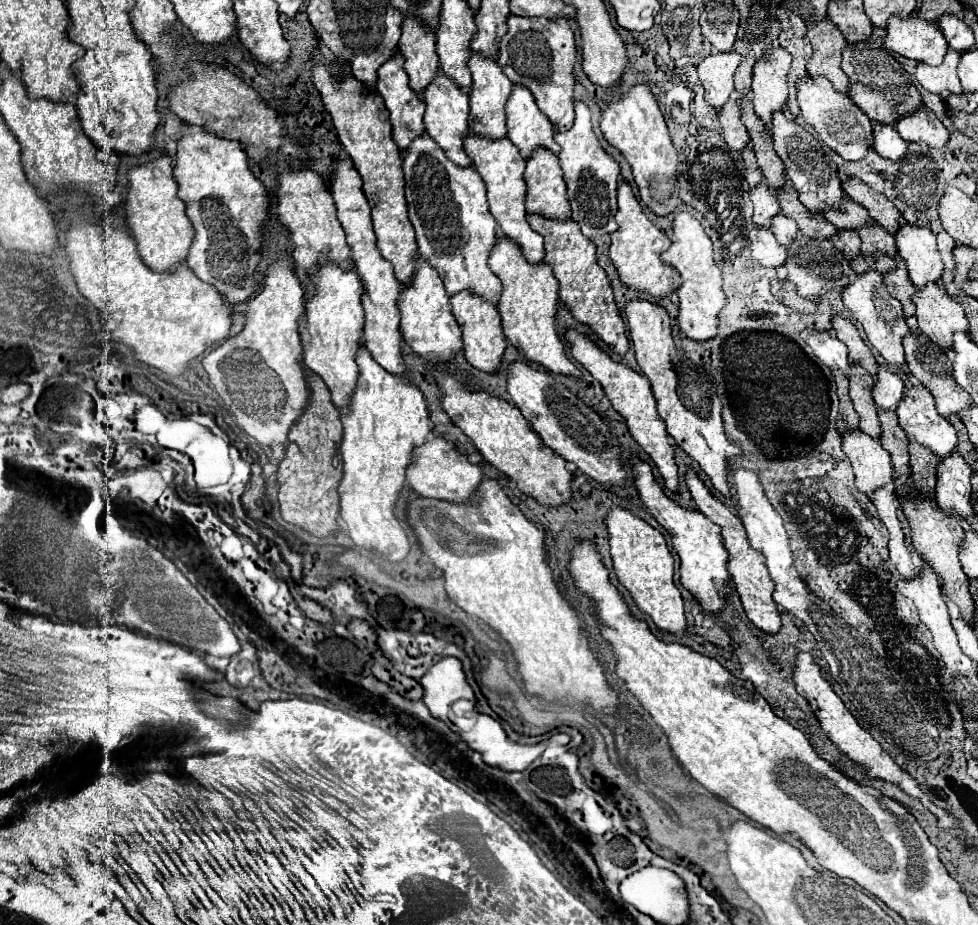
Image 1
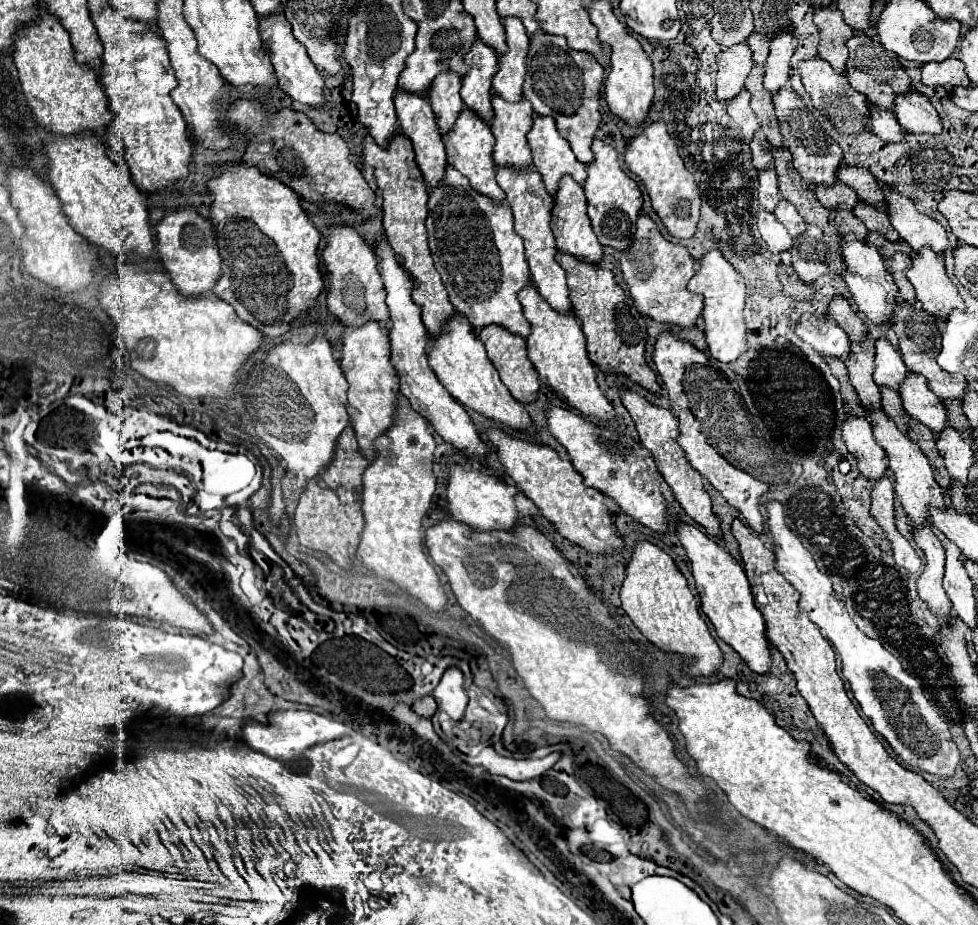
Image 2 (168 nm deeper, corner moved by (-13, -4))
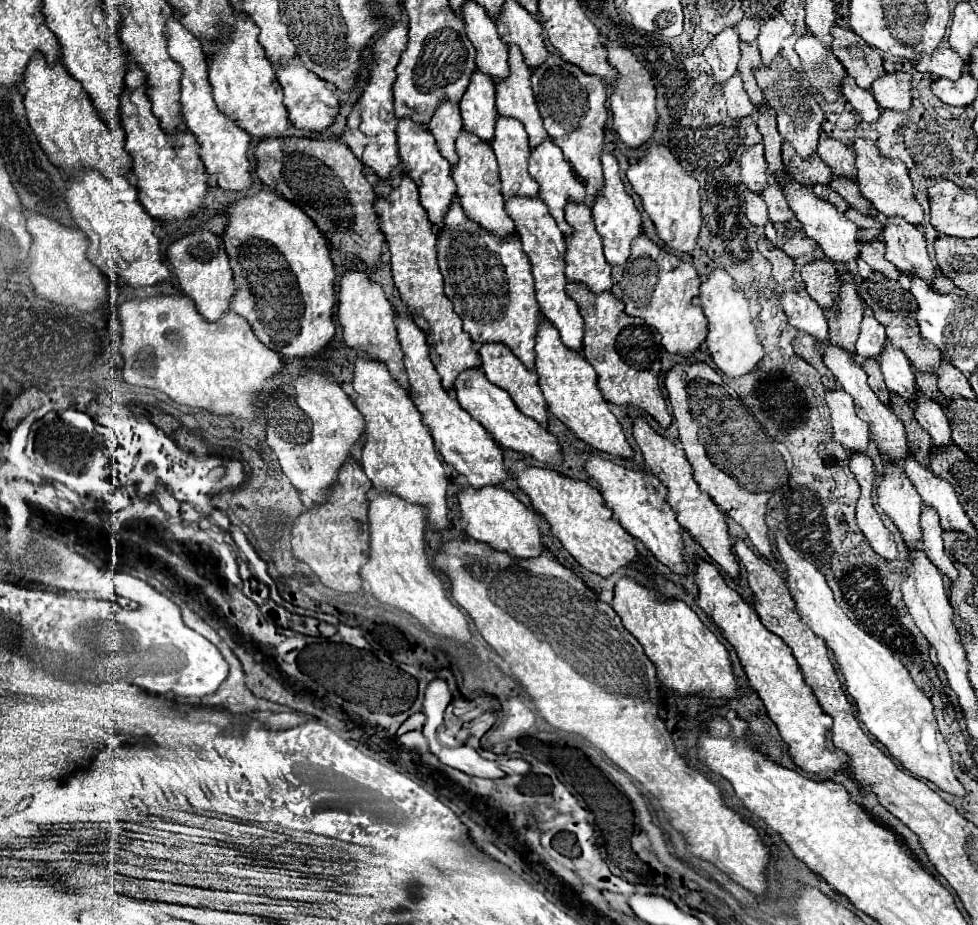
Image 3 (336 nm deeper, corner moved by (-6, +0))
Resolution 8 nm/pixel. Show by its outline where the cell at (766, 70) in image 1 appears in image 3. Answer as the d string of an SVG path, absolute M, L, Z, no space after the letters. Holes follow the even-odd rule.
M782 16L768 20L758 34L758 48L762 54L762 64L770 66L774 62L774 58L780 52L780 44L784 38L788 38L794 32L792 24L788 24Z

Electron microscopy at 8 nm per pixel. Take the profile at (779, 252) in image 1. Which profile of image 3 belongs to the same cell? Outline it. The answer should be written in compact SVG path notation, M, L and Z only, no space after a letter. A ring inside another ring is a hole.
M746 190L744 192L744 200L746 200L746 218L756 226L756 228L764 228L766 224L768 224L768 208L766 208L766 202L758 196L758 194L754 194L754 192L750 192L750 190Z

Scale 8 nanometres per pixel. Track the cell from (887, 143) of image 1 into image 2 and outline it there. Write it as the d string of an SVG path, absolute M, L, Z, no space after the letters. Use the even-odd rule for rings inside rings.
M869 104L869 122L871 122L871 130L873 134L877 134L879 138L883 138L885 142L901 142L903 140L903 130L897 124L895 116L891 110L881 110L873 104Z

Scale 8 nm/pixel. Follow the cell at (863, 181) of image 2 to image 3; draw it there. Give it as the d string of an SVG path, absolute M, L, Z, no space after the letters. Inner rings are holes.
M822 134L822 140L818 146L820 148L816 154L832 168L832 174L856 180L856 156L852 148L828 138L826 134Z

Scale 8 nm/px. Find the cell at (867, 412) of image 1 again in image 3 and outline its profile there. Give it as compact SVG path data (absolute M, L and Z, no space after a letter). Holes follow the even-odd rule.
M842 272L840 278L842 278L840 300L832 310L826 312L828 324L830 324L830 344L842 350L846 348L846 352L854 356L858 328L864 318L864 304L854 288L854 278L848 272Z

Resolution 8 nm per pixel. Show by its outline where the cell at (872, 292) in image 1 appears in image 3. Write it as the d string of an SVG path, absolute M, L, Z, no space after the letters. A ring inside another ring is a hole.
M792 178L780 180L780 186L782 186L782 190L784 190L786 200L790 202L790 208L796 212L796 218L804 224L806 236L812 238L812 240L816 240L816 242L820 244L820 248L824 250L824 254L826 254L826 258L828 258L830 262L848 266L848 264L852 264L852 262L856 262L856 260L860 258L858 228L856 228L850 220L846 220L842 214L838 214L836 208L834 208L830 202L814 196L808 188L800 186L800 184L798 184L796 180L792 180Z

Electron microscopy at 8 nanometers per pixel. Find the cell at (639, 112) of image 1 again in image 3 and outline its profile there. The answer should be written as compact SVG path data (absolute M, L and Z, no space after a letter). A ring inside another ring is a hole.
M646 142L646 148L626 172L628 182L632 184L634 192L642 198L642 206L652 218L658 236L676 250L690 252L696 246L696 238L700 232L702 216L700 216L700 186L696 178L692 178L672 156L668 146L658 142Z

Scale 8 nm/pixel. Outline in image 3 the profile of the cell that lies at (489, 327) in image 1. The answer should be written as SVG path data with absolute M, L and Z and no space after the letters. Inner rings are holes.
M484 342L484 344L480 346L478 354L480 354L480 360L482 360L482 368L484 368L484 372L486 372L486 378L488 378L492 384L504 388L504 390L510 394L510 398L514 400L514 404L518 406L518 410L520 410L522 414L534 418L534 420L540 422L540 424L546 424L546 410L544 410L546 402L544 402L542 390L540 390L540 386L538 386L538 374L536 374L534 370L528 370L528 368L514 356L514 352L512 352L508 346L500 344L500 342Z

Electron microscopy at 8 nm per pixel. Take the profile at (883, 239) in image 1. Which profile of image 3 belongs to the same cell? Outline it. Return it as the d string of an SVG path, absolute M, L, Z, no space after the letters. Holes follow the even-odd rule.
M834 176L834 180L830 182L830 186L850 204L850 208L854 208L856 212L860 214L866 214L866 216L872 216L872 218L878 218L878 212L876 208L870 204L870 200L866 200L862 194L860 194L860 188L854 180L848 180L848 178L838 178Z

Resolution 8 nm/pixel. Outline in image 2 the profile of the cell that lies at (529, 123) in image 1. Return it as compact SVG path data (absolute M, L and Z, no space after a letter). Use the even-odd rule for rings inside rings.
M537 116L527 140L533 152L533 164L551 196L555 196L559 180L567 174L579 184L585 182L585 166L577 162L569 142L557 132L555 120L549 116Z

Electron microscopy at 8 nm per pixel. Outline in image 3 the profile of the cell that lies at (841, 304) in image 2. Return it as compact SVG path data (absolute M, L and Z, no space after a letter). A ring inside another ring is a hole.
M816 260L806 264L802 270L802 280L806 284L806 292L824 308L828 310L834 300L838 300L840 296L840 278L838 278L838 270L834 268L834 264L826 262L826 260Z

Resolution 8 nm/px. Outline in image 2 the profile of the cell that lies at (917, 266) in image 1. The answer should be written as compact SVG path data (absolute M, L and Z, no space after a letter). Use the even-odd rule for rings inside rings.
M885 188L885 202L887 202L887 214L891 218L891 226L899 232L899 236L909 242L913 250L921 250L923 246L931 246L939 256L947 248L947 236L945 228L921 214L911 198L901 196L895 188Z

